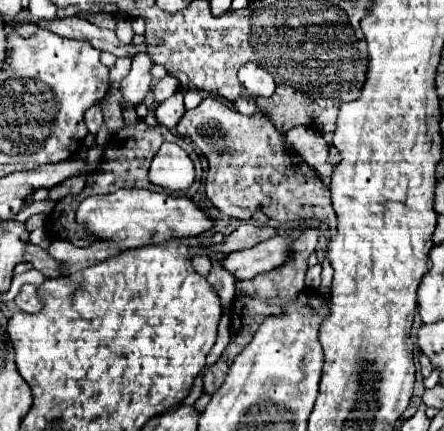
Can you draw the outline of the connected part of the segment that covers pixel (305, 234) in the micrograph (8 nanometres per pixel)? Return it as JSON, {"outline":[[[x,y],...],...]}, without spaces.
{"outline":[[[308,227],[308,229],[302,229],[300,237],[296,239],[292,251],[292,259],[290,263],[270,271],[270,273],[264,273],[264,275],[258,275],[258,281],[256,277],[254,279],[248,279],[248,281],[238,281],[236,283],[236,297],[234,297],[234,305],[232,305],[232,323],[230,323],[230,331],[232,331],[232,339],[228,343],[228,347],[224,349],[222,357],[232,363],[232,359],[250,343],[250,339],[254,337],[260,321],[266,317],[266,315],[276,315],[280,311],[280,307],[290,301],[290,299],[296,299],[296,295],[304,289],[304,275],[306,275],[306,261],[308,261],[308,255],[314,251],[316,243],[318,243],[318,235],[320,235],[320,229],[318,227]]]}

